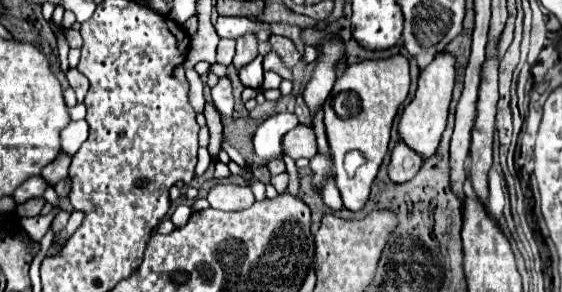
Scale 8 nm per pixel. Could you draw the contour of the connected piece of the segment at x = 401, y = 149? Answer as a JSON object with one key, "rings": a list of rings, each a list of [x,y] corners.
{"rings":[[[402,140],[394,146],[392,150],[392,158],[390,158],[390,166],[388,166],[388,176],[394,182],[408,182],[412,180],[418,170],[422,168],[424,158],[418,152],[412,152],[412,148],[408,148]]]}

